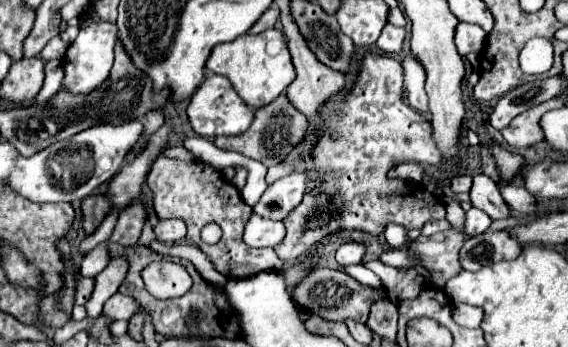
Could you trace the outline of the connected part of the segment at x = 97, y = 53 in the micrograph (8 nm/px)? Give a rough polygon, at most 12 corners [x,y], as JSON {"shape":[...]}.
{"shape":[[118,27],[80,29],[64,55],[64,87],[86,93],[108,79]]}

